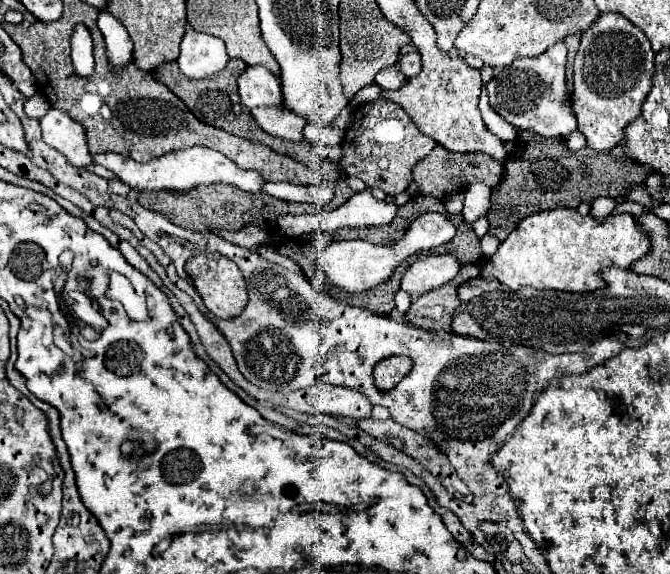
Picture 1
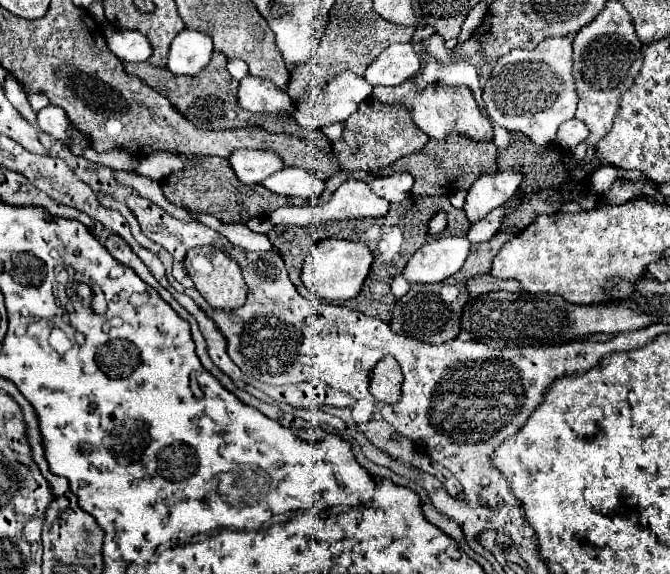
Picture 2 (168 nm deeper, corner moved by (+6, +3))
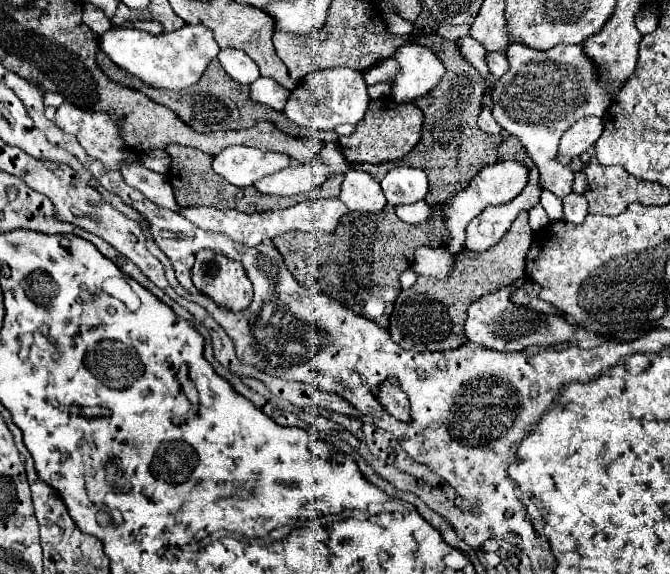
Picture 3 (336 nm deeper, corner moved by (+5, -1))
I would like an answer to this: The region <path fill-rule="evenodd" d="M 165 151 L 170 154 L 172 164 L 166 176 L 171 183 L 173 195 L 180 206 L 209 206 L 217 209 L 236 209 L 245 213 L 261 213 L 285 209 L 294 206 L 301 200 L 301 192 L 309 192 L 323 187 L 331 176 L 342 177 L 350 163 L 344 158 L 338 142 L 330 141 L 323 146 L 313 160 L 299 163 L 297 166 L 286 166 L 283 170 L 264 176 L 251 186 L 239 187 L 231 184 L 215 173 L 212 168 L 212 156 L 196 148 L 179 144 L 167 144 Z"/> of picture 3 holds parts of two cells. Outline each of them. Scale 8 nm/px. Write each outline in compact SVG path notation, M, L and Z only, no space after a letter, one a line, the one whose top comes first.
M330 141L323 146L313 160L286 166L283 170L264 176L252 184L256 190L270 196L293 197L323 187L331 176L342 177L350 163L344 158L338 142Z
M167 144L165 151L172 158L172 164L166 176L171 183L175 200L180 206L209 206L217 209L236 209L245 213L261 213L289 208L301 200L301 196L270 196L256 190L252 185L239 187L231 184L213 171L212 156L196 148Z

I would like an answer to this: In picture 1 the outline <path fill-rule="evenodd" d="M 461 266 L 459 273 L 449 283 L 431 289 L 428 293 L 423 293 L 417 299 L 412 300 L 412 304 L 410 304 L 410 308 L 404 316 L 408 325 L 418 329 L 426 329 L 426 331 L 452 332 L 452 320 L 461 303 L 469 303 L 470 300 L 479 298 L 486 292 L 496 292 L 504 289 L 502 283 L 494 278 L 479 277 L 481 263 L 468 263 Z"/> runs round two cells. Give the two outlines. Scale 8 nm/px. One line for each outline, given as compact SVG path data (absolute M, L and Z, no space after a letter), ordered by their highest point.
M481 263L461 265L459 273L449 283L423 293L412 300L404 320L418 329L434 332L452 332L452 320L461 301L458 288L464 282L480 276Z
M476 277L472 278L458 288L458 296L462 304L469 303L470 300L479 298L486 292L496 292L503 290L504 287L500 281L494 278Z

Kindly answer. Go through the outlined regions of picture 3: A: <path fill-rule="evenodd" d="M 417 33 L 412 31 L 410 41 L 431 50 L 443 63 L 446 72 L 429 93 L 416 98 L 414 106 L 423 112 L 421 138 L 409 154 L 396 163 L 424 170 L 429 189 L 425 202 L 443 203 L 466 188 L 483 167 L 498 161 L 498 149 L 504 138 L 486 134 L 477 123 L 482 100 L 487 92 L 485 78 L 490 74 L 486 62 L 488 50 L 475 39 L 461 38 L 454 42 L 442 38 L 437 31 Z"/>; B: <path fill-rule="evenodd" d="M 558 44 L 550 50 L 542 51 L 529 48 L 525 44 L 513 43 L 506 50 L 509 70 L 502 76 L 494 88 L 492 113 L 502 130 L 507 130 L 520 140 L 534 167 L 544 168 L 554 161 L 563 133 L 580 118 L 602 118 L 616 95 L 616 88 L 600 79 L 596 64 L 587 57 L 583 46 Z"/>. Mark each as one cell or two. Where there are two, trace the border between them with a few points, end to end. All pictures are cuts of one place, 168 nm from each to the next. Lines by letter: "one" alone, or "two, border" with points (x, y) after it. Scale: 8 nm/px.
A: two, border (458, 42), (457, 44), (462, 55), (484, 79)
B: one

